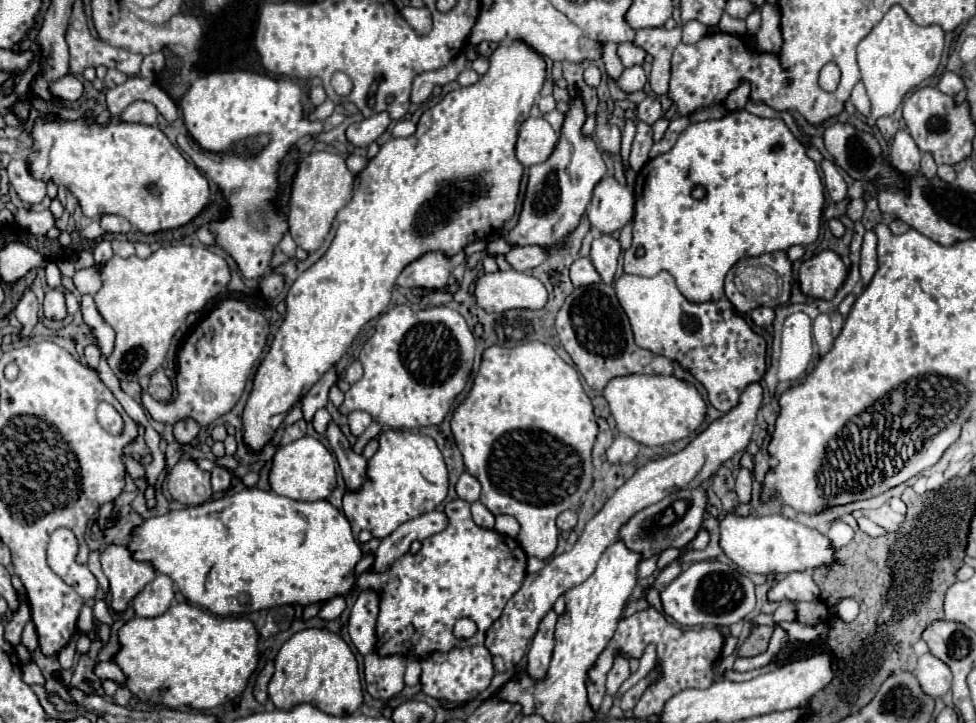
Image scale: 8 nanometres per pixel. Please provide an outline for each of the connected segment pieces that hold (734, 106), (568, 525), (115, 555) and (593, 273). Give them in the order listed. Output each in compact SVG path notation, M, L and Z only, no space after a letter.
M741 84L737 90L733 90L729 94L729 98L725 100L725 106L733 112L733 110L743 110L745 104L747 104L747 98L749 98L749 84Z
M565 510L565 512L559 514L559 518L557 518L557 528L559 528L559 530L571 532L571 530L575 528L575 524L577 524L577 512L575 512L575 510Z
M109 544L101 554L101 566L109 578L111 608L123 612L127 604L155 578L155 568L149 562L133 558L133 552L121 544Z
M577 258L573 264L571 264L571 280L575 286L589 286L589 284L595 284L601 280L599 272L593 268L591 260L589 258Z

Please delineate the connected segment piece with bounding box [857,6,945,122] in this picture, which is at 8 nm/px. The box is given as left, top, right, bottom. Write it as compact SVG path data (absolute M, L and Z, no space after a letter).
M893 6L883 16L883 20L859 42L857 62L861 80L871 100L871 122L893 114L911 88L919 86L923 80L935 74L945 46L943 38L945 34L939 26L919 26L905 14L901 6Z

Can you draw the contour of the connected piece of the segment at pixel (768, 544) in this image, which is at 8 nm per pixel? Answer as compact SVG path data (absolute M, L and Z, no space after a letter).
M769 514L761 518L753 516L725 516L719 524L721 548L729 560L751 574L789 574L789 572L809 572L819 566L831 566L837 562L835 548L831 540L797 520L785 518L781 514Z

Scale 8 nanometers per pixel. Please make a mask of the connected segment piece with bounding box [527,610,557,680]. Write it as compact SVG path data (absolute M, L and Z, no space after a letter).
M549 610L547 616L541 620L541 624L537 628L537 634L531 642L529 654L527 654L527 658L529 658L529 664L527 664L529 676L533 676L537 680L545 676L545 672L549 668L549 662L551 662L555 624L557 624L557 614L553 610Z

